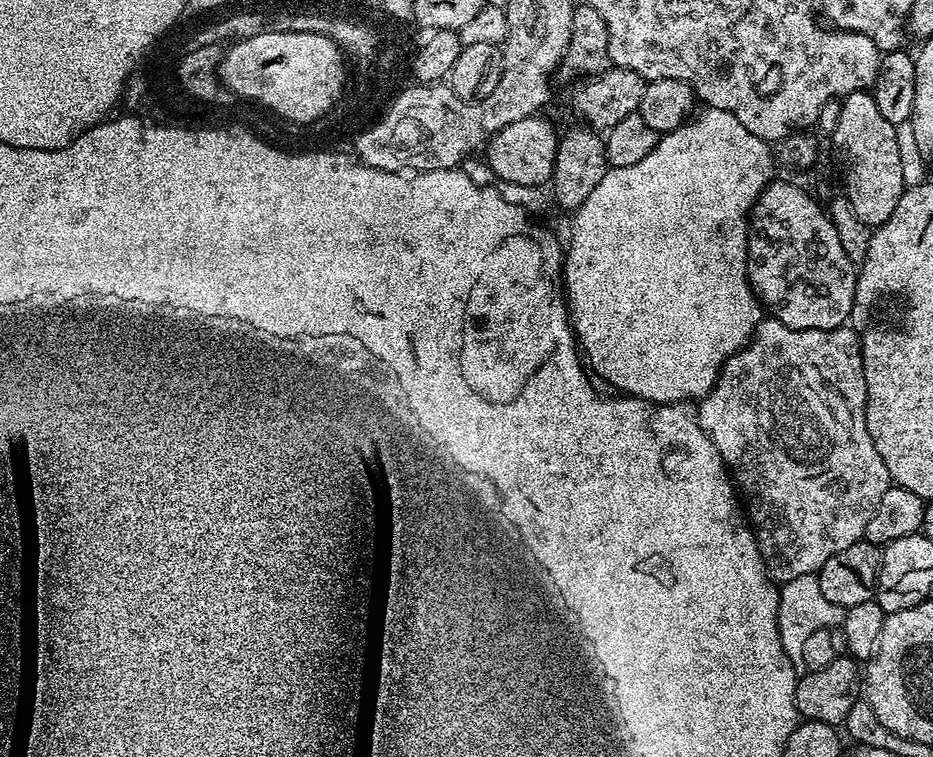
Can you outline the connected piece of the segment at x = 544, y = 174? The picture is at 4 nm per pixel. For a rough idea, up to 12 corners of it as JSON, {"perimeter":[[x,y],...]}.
{"perimeter":[[543,115],[510,122],[486,145],[508,186],[552,179],[558,135]]}

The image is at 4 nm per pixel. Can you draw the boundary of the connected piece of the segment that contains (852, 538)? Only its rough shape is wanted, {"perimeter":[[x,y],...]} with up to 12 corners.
{"perimeter":[[763,319],[699,401],[777,585],[893,487],[851,326]]}

